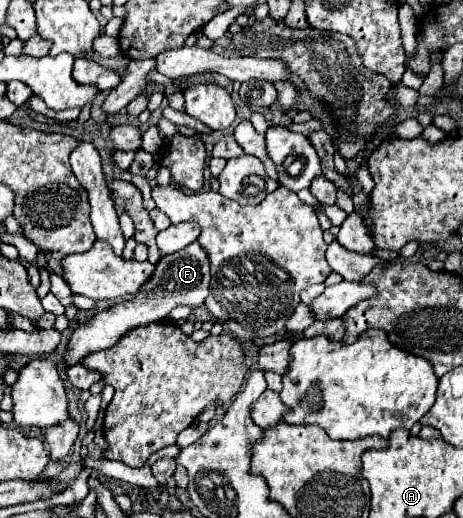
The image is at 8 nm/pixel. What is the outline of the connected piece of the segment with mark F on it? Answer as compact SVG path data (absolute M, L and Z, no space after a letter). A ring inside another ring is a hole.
M197 241L187 245L185 249L181 249L177 253L165 255L155 265L155 271L153 271L151 279L147 279L147 283L143 283L141 289L131 299L115 303L109 309L97 311L91 319L87 319L87 321L83 321L75 327L75 331L71 333L69 345L65 349L65 355L63 355L63 365L71 367L71 365L83 361L91 353L113 347L135 327L147 327L151 323L159 323L179 305L189 305L193 309L201 307L205 297L207 297L209 279L211 279L209 259L207 259L207 253L199 247Z

